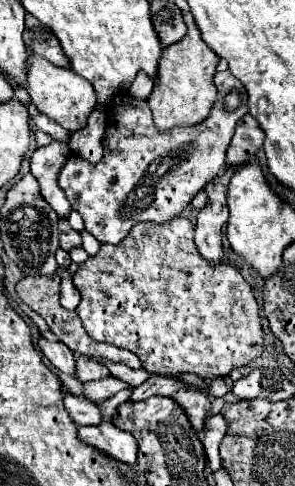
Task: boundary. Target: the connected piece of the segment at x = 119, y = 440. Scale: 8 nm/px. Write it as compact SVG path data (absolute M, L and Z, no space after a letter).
M127 387L127 389L119 391L115 397L101 403L101 411L103 411L101 425L79 427L81 441L85 441L87 445L93 445L97 451L105 453L107 457L127 463L127 465L135 465L135 461L137 461L137 441L135 441L135 437L131 437L131 433L117 429L111 423L111 417L113 417L113 411L117 409L117 405L131 397L131 391L133 391L133 387Z

